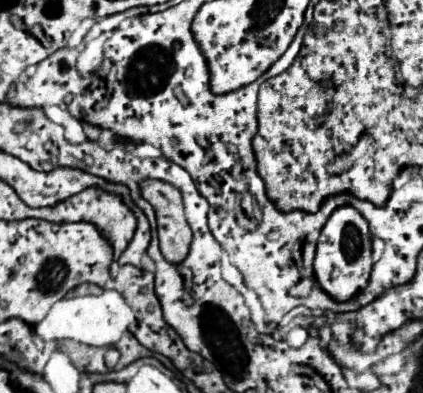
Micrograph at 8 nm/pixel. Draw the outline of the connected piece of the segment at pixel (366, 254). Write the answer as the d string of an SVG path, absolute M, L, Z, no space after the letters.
M340 206L326 220L318 244L316 244L316 260L314 260L314 276L322 290L326 290L334 300L350 300L362 288L366 288L370 270L372 270L372 236L368 232L368 222L364 216L352 206Z

